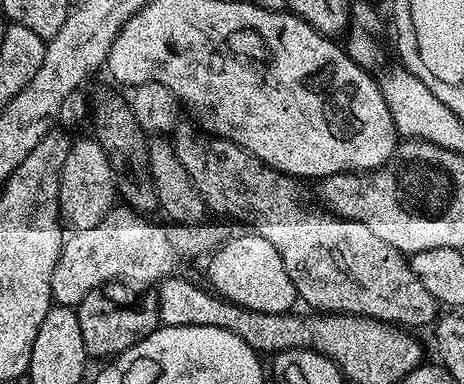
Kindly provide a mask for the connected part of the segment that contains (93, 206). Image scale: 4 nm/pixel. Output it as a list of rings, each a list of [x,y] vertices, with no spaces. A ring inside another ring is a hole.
[[[96,138],[81,139],[78,143],[76,140],[67,153],[67,161],[63,161],[63,169],[59,177],[61,219],[73,231],[91,229],[94,225],[99,225],[103,217],[109,215],[117,198],[117,176],[113,174],[113,166],[109,164],[105,150]]]

